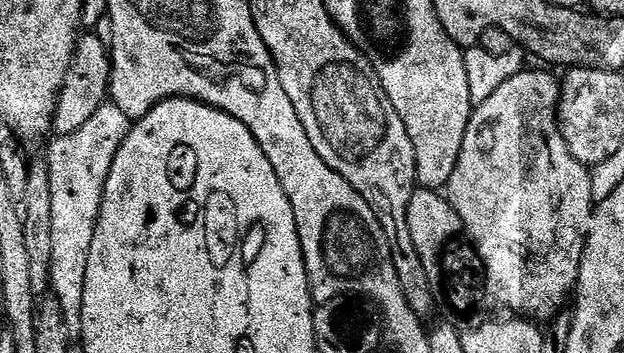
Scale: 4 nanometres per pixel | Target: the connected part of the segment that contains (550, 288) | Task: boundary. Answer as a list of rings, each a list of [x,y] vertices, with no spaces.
[[[521,70],[490,98],[475,105],[446,195],[458,214],[463,231],[484,259],[490,296],[517,317],[551,322],[565,311],[567,304],[564,303],[567,300],[569,303],[576,291],[584,242],[594,211],[592,173],[570,154],[570,146],[560,133],[556,105],[560,103],[561,81],[548,72],[528,71]]]

